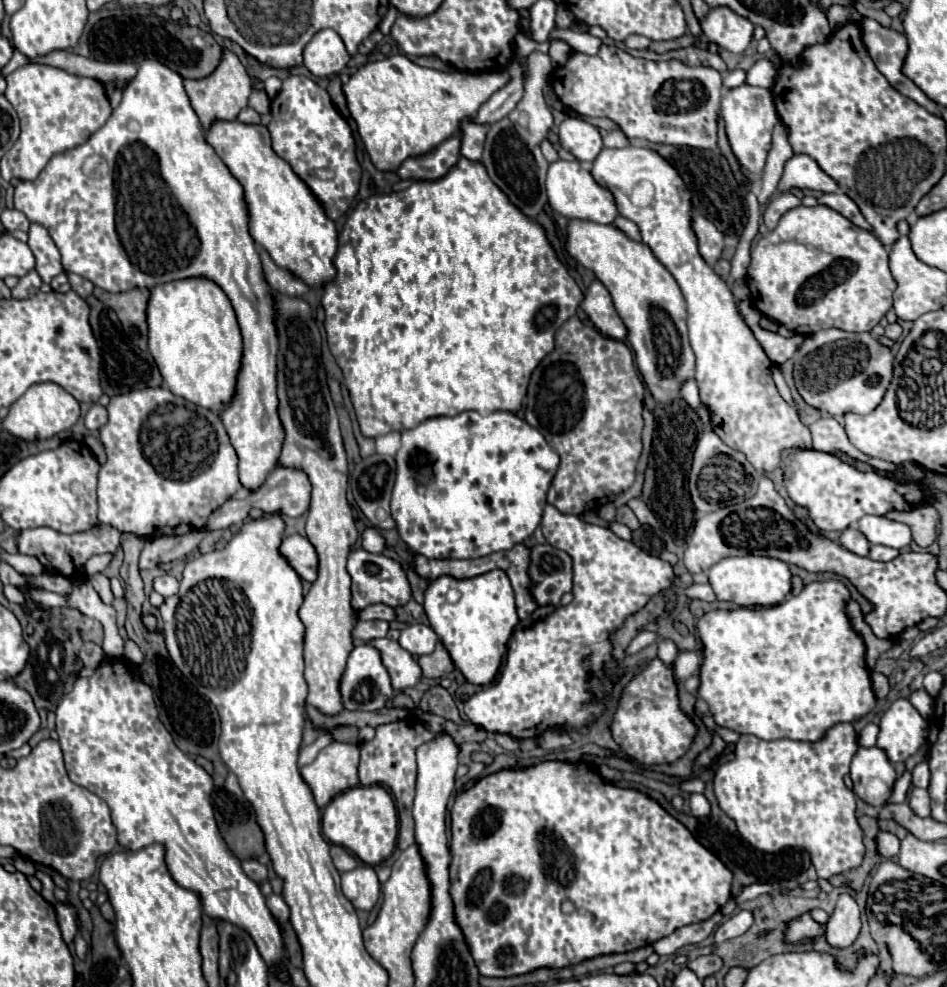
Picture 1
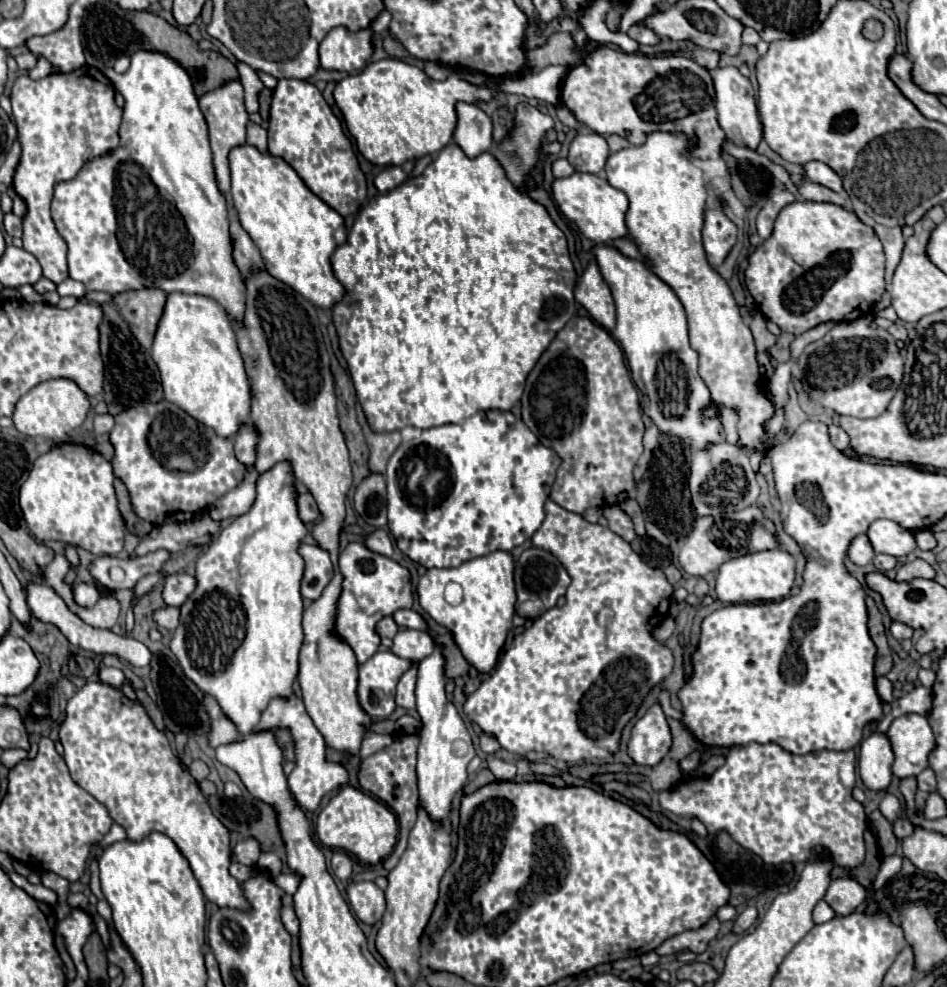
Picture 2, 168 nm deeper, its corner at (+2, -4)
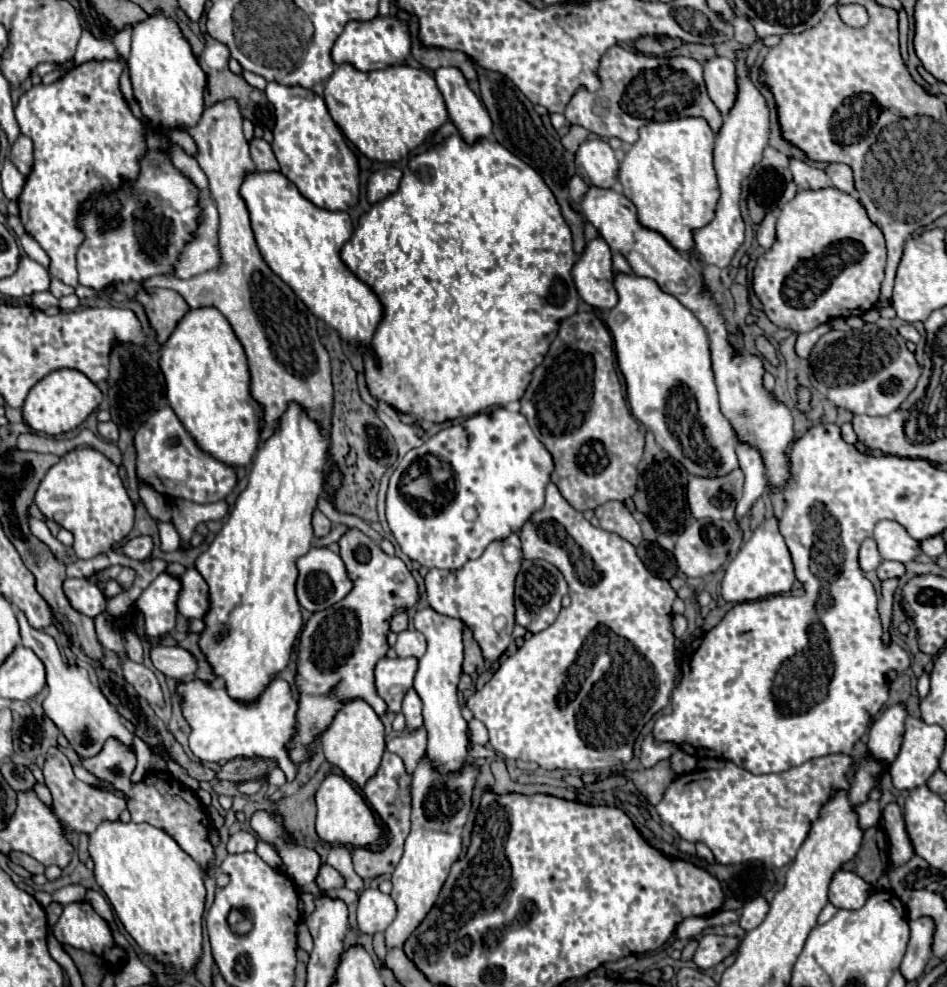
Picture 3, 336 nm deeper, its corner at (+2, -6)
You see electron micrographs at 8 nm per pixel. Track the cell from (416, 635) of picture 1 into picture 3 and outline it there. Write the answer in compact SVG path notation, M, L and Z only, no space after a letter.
M409 628L409 630L403 630L399 632L397 636L397 644L395 644L395 652L399 658L407 658L407 656L413 656L413 658L421 658L425 654L425 636L421 636L421 632Z

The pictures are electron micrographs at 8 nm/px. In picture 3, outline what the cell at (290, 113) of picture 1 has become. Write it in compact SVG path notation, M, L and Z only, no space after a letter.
M269 82L265 94L275 106L277 122L271 146L281 172L315 206L341 212L353 208L359 202L359 164L341 130L329 116L325 100L303 86L283 86L277 82Z

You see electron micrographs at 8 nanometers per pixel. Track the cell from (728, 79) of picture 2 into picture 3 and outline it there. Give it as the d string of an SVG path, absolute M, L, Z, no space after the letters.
M715 56L713 60L703 64L707 92L713 104L719 108L723 116L727 116L737 100L739 80L737 80L737 66L729 58Z

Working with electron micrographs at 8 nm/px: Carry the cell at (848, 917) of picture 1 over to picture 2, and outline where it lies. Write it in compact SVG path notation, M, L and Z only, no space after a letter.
M835 878L825 894L825 902L835 910L835 914L851 914L863 904L867 890L855 878Z

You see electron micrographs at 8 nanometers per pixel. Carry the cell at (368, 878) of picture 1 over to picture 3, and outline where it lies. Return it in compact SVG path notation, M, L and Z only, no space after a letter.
M365 888L357 902L357 924L365 934L383 932L395 918L395 904L389 894L377 888Z

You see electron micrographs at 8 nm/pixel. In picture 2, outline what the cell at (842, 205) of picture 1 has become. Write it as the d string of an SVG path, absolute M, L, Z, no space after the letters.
M803 178L803 182L797 186L797 190L799 190L799 194L801 194L803 200L811 200L811 202L833 202L833 204L839 204L839 206L845 204L843 198L837 192L833 192L833 190L821 186L821 184L815 184L809 178Z

